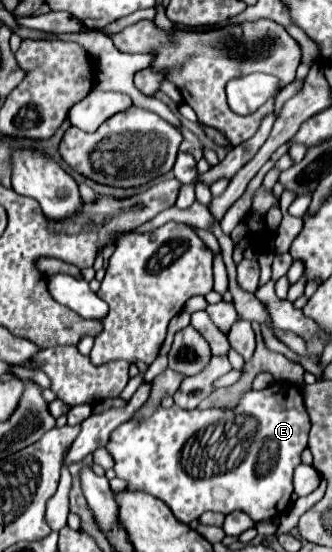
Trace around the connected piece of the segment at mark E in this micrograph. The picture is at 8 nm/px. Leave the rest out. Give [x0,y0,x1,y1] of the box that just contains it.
[106,384,310,522]

